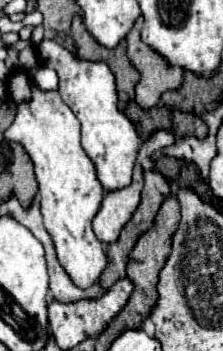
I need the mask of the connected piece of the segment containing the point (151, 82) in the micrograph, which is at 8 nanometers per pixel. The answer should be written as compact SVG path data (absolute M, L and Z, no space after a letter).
M139 17L133 29L127 33L127 55L141 73L141 79L135 85L135 101L143 109L149 109L159 103L163 91L177 89L181 85L183 69L171 65L163 55L141 41L141 25L143 17Z

